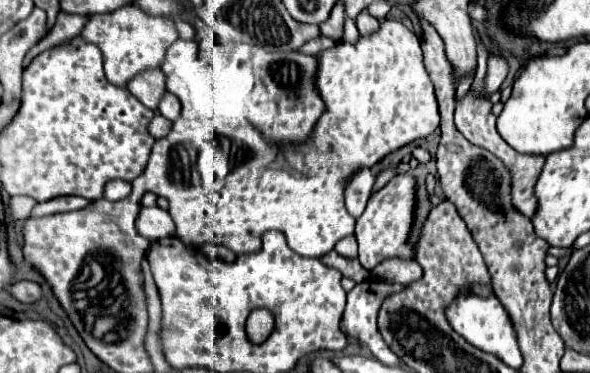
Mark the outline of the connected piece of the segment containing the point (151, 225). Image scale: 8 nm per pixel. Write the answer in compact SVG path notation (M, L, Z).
M159 205L141 207L139 217L135 221L135 227L149 241L161 239L161 237L173 237L175 235L175 223L173 223L169 211L161 209Z

